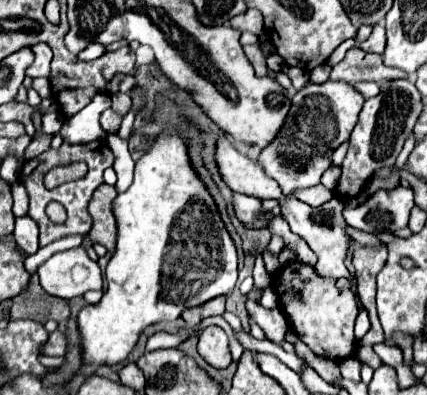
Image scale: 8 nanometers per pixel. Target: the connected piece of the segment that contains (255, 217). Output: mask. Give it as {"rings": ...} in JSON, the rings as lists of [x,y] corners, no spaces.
{"rings":[[[234,194],[232,204],[236,210],[236,216],[244,224],[256,224],[256,222],[264,220],[264,216],[270,214],[270,212],[262,212],[262,200],[260,198],[250,198],[246,194]]]}

